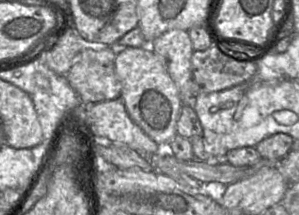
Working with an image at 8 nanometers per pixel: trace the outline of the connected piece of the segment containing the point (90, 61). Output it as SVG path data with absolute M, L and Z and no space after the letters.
M110 47L83 49L76 56L65 76L82 103L96 103L121 96L122 83L115 71L115 58Z

